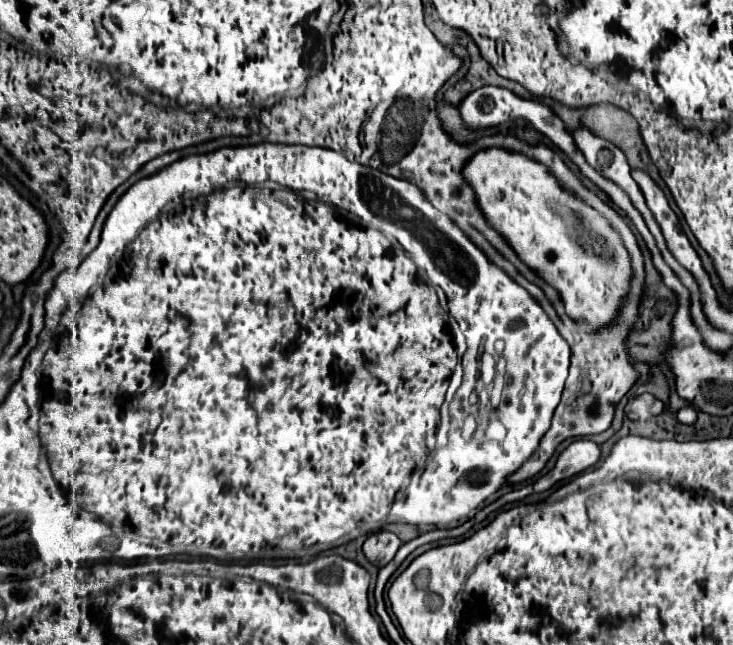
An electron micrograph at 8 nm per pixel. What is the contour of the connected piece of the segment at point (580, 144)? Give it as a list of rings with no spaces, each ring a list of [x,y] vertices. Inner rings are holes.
[[[578,128],[576,132],[572,132],[572,136],[574,136],[574,142],[576,142],[576,148],[584,154],[586,162],[596,172],[600,172],[600,138],[592,136],[586,128]]]

